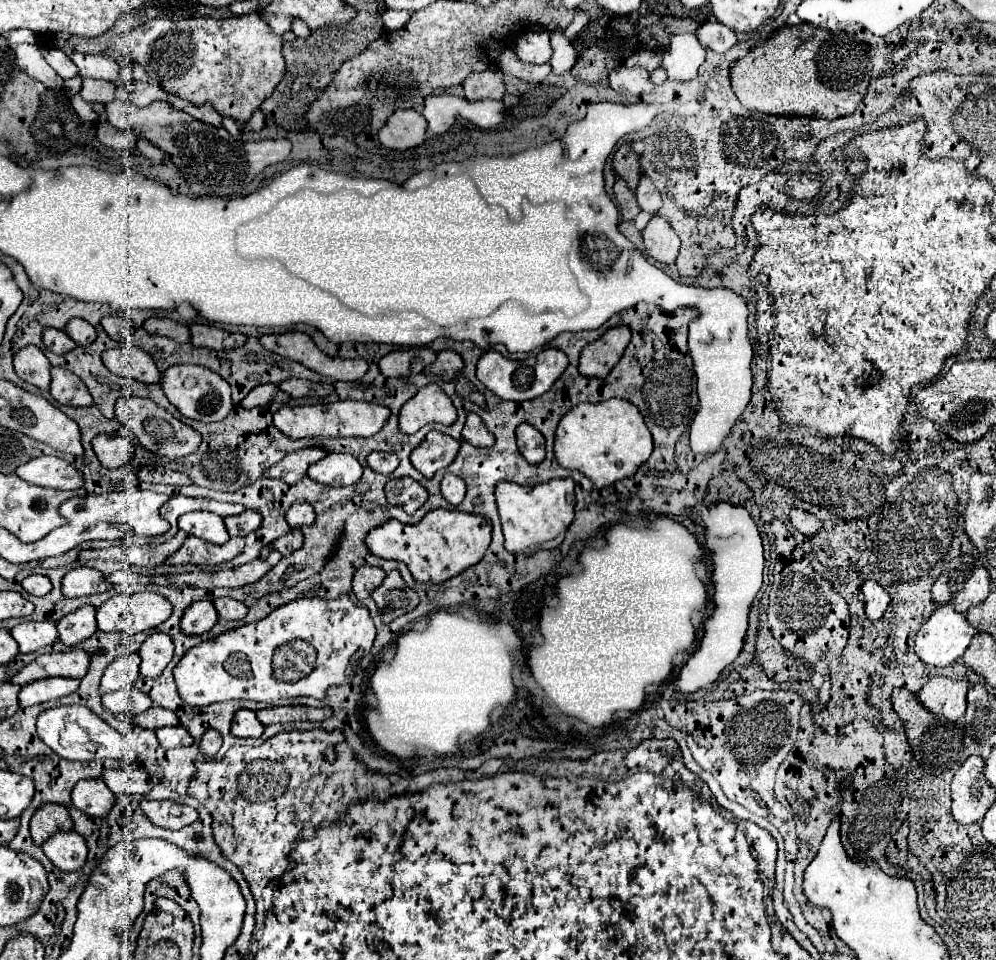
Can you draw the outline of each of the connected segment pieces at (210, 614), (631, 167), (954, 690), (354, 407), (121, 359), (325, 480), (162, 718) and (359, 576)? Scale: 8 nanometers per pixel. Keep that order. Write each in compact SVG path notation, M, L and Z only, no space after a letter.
M193 602L181 618L181 630L191 636L199 636L209 632L217 622L217 610L213 602Z
M623 144L615 156L613 156L613 168L615 172L627 182L631 190L637 188L639 178L641 178L641 166L639 166L639 156L635 154L631 144Z
M931 676L919 692L919 702L947 720L959 720L967 708L967 680Z
M329 402L329 404L315 404L315 406L297 406L297 408L281 408L275 412L273 422L275 428L281 430L285 436L299 440L299 438L313 438L313 436L333 436L333 438L349 438L349 436L363 436L369 438L377 434L387 418L389 418L389 408L371 404L371 402Z
M137 346L105 350L103 364L113 374L127 376L127 378L133 378L133 380L139 380L145 384L155 384L161 380L161 374L159 374L155 362L151 360L151 356Z
M327 454L321 462L309 466L307 476L325 486L349 486L359 482L361 464L351 454Z
M157 706L149 708L145 714L133 716L133 722L135 722L135 726L145 728L145 730L157 730L161 726L177 726L179 724L177 716L171 710L157 708Z
M361 566L355 576L353 576L353 594L359 600L365 600L371 596L371 592L383 582L385 572L381 568L371 568L371 566Z

